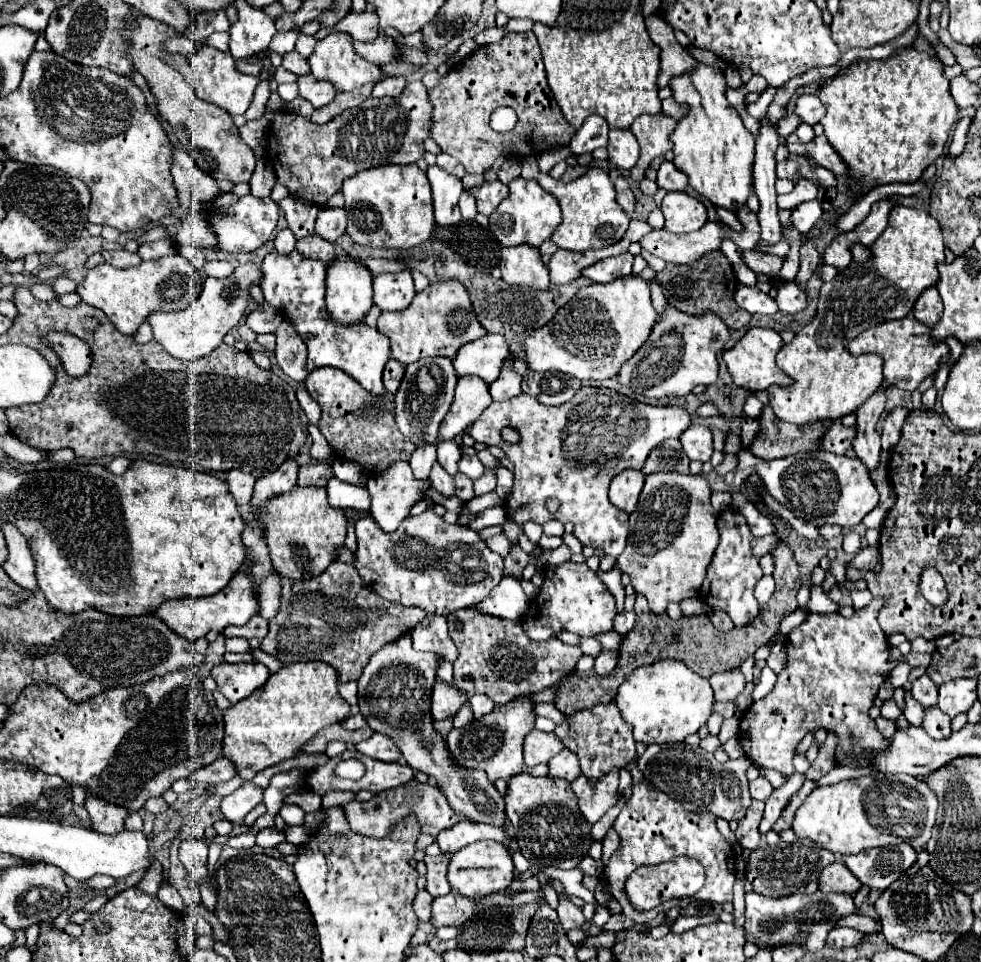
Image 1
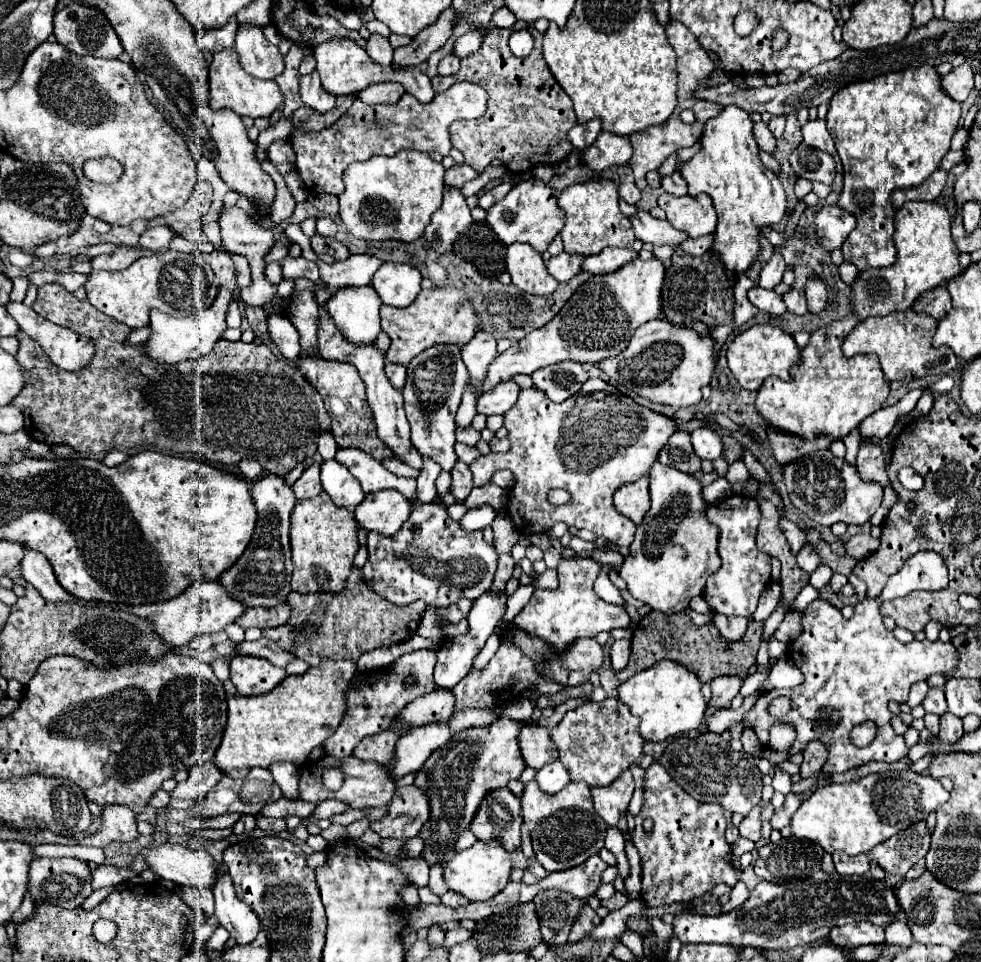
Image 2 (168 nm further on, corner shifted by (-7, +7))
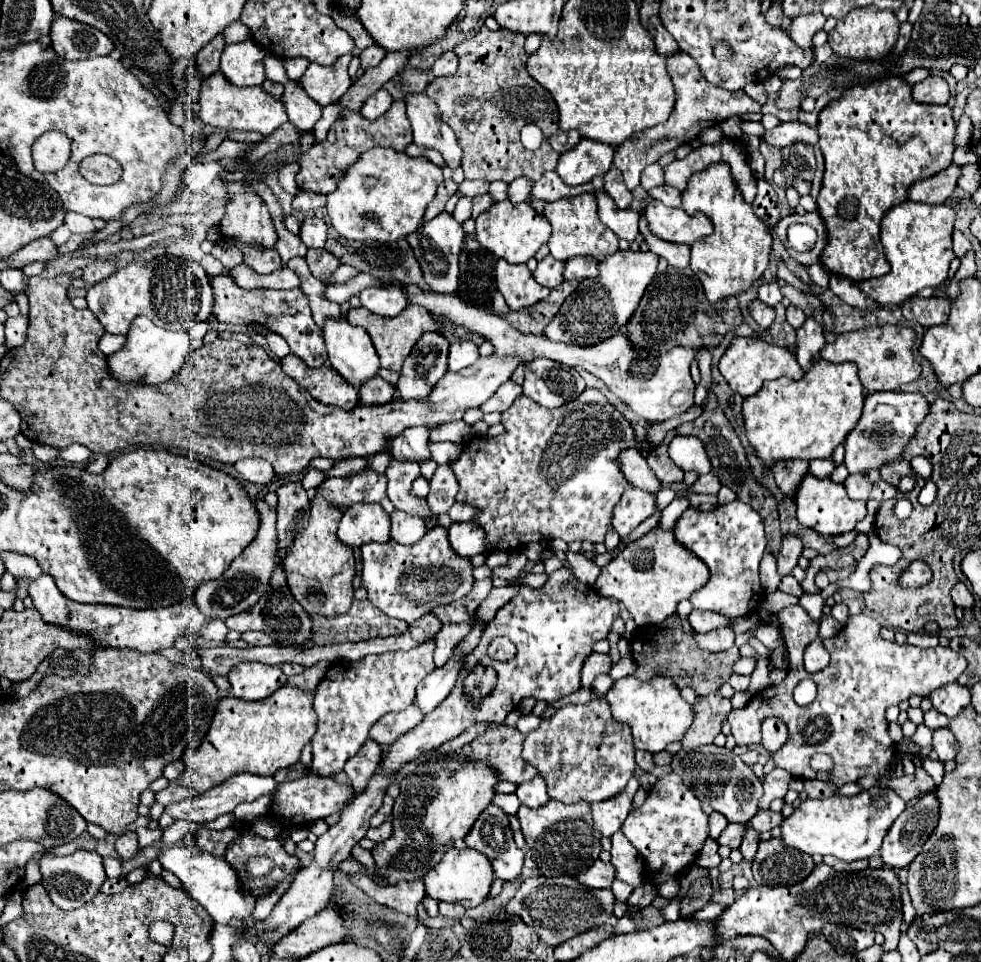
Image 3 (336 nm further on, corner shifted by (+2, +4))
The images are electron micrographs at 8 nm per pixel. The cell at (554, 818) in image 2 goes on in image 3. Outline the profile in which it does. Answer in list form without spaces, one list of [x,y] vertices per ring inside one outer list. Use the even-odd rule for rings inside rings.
[[[551,799],[547,805],[539,809],[527,809],[521,805],[517,817],[521,823],[521,831],[525,835],[525,841],[527,841],[529,855],[537,863],[541,875],[577,877],[579,873],[587,871],[587,867],[591,867],[595,859],[599,859],[601,835],[593,827],[591,807],[587,803],[565,805],[565,803],[557,803]]]

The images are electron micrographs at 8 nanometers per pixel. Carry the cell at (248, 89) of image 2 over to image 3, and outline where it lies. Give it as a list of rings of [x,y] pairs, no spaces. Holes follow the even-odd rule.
[[[219,73],[203,81],[199,103],[201,103],[199,115],[203,123],[211,125],[213,129],[225,129],[225,131],[235,129],[235,131],[247,131],[247,133],[261,133],[263,137],[269,137],[287,121],[285,107],[279,99],[271,97],[261,87],[233,87]]]

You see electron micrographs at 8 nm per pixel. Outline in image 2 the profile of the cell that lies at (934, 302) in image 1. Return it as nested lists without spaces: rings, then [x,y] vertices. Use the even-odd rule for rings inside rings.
[[[938,286],[934,290],[928,290],[926,294],[922,294],[914,306],[912,306],[916,312],[924,312],[928,316],[932,316],[934,320],[942,320],[948,310],[952,308],[952,300],[950,300],[950,294],[944,286]]]

